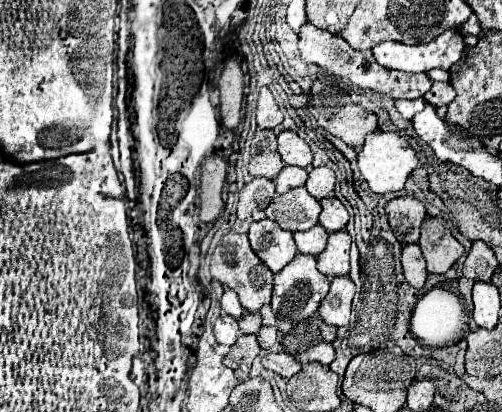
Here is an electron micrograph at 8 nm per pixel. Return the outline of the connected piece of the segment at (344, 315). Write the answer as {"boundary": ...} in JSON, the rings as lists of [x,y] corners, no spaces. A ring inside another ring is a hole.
{"boundary":[[[336,277],[330,283],[330,291],[320,303],[320,317],[324,323],[334,325],[334,327],[344,327],[350,321],[350,307],[352,307],[352,297],[356,293],[354,283],[350,277]]]}

